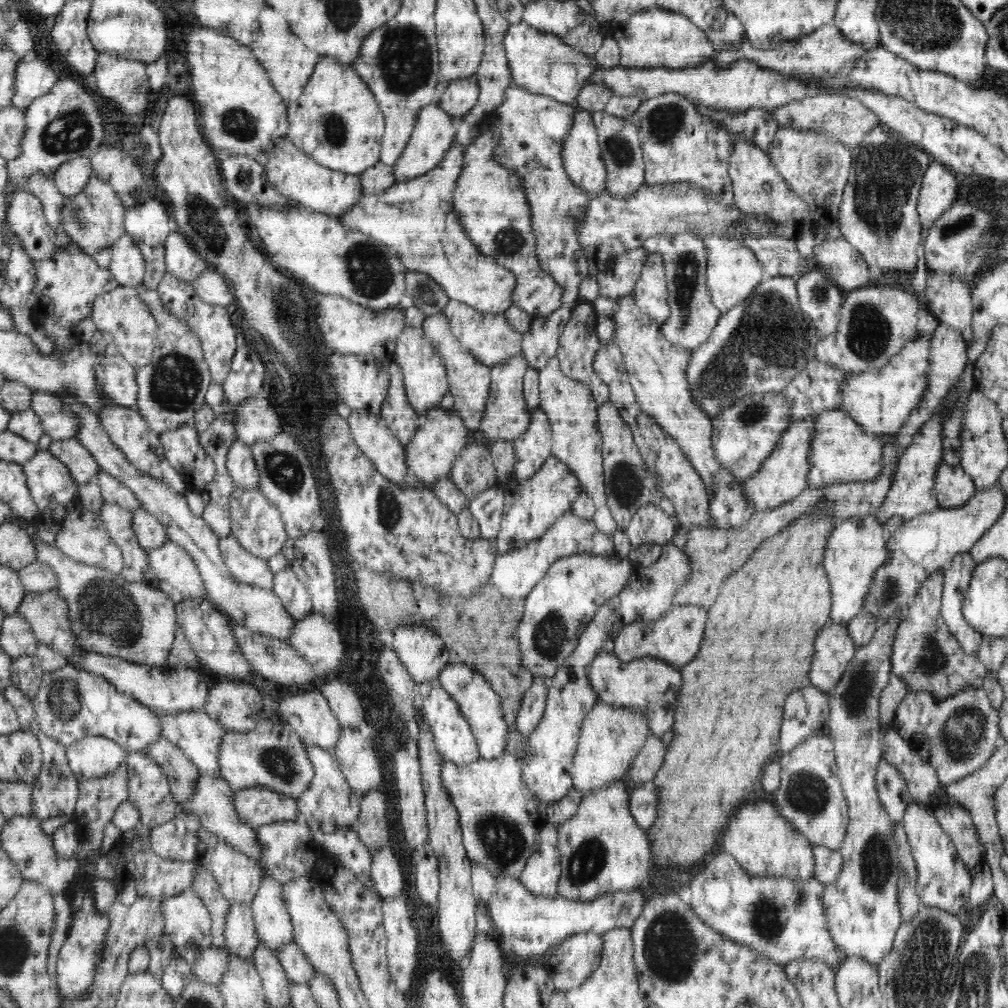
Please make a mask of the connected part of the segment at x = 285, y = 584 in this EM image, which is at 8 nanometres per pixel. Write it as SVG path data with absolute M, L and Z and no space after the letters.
M288 568L275 574L272 592L285 609L298 621L313 612L313 603L306 585Z

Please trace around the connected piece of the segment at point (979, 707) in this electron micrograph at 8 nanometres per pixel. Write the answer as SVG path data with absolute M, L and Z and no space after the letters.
M966 686L941 700L927 690L909 690L893 719L891 727L936 769L940 783L946 786L983 767L1001 735L999 712L990 705L986 691L978 686Z

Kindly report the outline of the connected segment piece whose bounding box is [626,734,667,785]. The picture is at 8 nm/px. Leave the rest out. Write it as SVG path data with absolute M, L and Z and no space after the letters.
M650 734L631 764L626 779L633 785L653 782L663 765L666 751L667 745L662 742L661 737Z

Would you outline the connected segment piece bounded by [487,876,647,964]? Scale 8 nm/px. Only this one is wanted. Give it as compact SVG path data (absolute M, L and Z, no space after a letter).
M495 877L494 894L489 900L488 912L497 936L502 941L504 950L512 950L522 963L544 964L548 953L570 936L580 933L604 935L614 928L634 926L642 914L647 897L639 887L630 892L614 890L592 898L592 900L575 900L558 896L554 898L532 894L519 878Z

